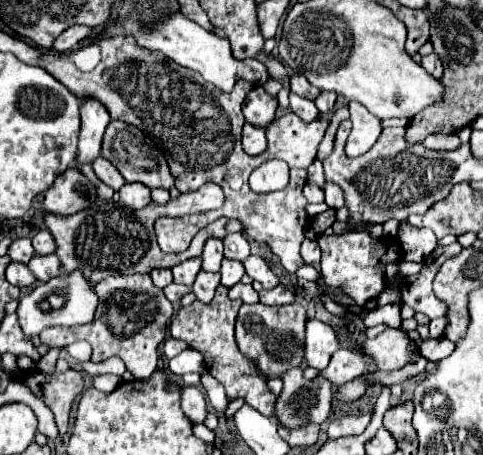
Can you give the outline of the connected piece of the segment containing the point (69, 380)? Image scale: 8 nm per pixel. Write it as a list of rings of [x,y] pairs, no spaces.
[[[68,369],[64,373],[50,373],[50,375],[34,371],[34,377],[30,377],[30,373],[24,373],[20,375],[20,379],[26,381],[38,393],[38,397],[52,409],[58,431],[60,435],[64,435],[68,431],[72,403],[86,389],[80,371]]]

